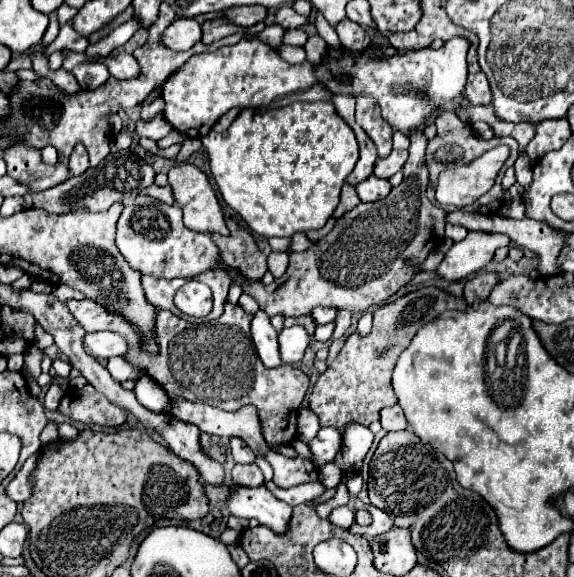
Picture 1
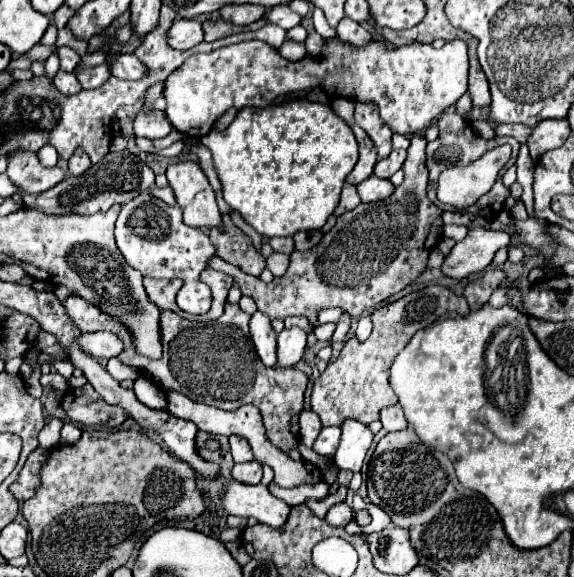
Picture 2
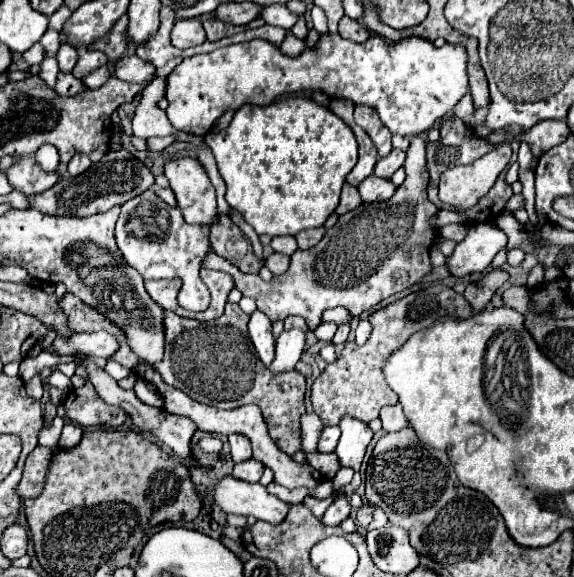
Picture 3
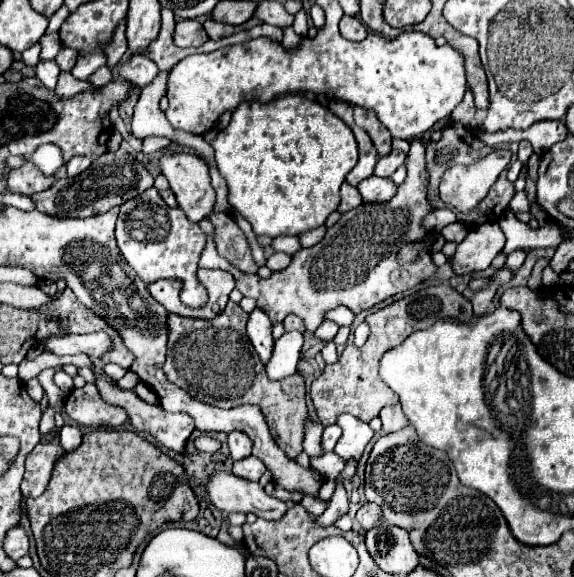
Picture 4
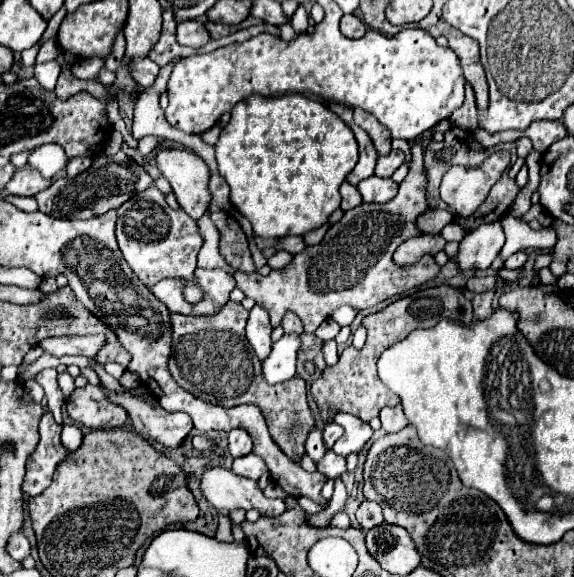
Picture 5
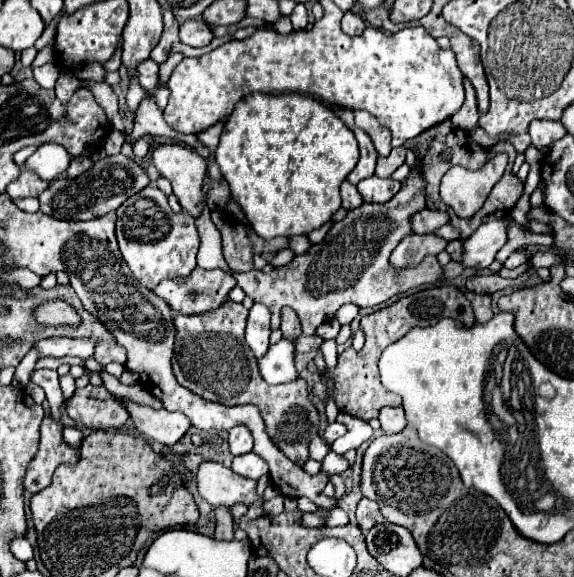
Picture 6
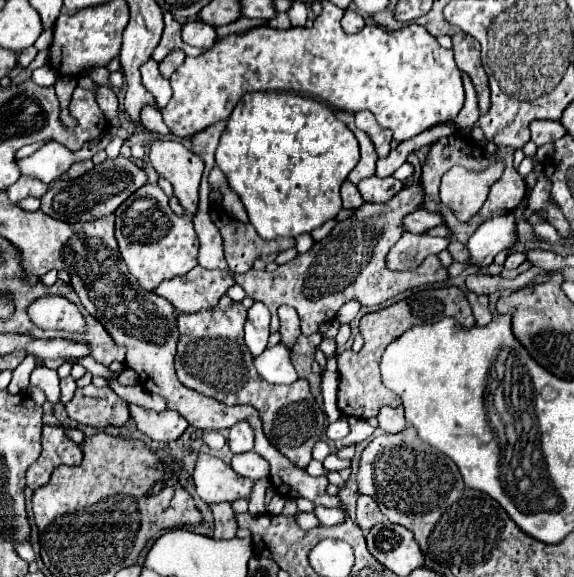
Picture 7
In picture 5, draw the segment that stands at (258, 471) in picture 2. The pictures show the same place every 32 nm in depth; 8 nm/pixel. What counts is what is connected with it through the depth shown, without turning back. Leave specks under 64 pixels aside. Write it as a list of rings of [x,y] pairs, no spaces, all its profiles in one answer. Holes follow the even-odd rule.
[[[254,454],[236,458],[232,464],[232,472],[236,472],[238,476],[244,476],[244,478],[250,478],[250,480],[258,480],[266,470],[268,470],[266,464]]]

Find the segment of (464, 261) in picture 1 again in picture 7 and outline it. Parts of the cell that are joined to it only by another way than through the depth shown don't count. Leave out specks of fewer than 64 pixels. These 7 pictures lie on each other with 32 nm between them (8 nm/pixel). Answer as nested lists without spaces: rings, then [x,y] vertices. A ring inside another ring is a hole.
[[[504,214],[486,220],[480,224],[480,228],[470,236],[466,250],[468,250],[468,264],[478,266],[490,266],[494,256],[508,248],[516,230],[516,218],[514,214]]]

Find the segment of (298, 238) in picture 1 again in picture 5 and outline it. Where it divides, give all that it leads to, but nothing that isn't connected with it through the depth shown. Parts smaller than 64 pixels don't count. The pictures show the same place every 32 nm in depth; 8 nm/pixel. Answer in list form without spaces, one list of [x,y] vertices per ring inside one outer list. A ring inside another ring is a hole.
[[[320,226],[320,228],[312,230],[312,232],[306,232],[306,234],[302,236],[302,238],[304,238],[304,244],[306,244],[306,246],[314,246],[314,244],[318,244],[318,242],[324,238],[326,230],[328,230],[328,226]]]

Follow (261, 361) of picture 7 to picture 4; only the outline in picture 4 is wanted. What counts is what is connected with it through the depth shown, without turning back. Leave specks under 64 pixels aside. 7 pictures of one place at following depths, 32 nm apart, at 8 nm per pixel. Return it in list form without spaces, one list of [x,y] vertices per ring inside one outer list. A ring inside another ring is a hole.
[[[298,330],[284,332],[276,340],[274,354],[272,354],[270,362],[266,364],[266,372],[268,372],[270,380],[280,380],[280,378],[296,372],[296,364],[300,360],[302,344],[304,344],[304,334]]]

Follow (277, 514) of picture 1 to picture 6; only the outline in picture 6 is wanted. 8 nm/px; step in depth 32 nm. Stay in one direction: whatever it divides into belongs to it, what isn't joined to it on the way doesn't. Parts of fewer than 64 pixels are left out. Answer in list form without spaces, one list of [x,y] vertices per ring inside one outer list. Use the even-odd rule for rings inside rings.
[[[204,462],[198,470],[198,490],[212,506],[232,508],[234,504],[252,506],[260,500],[256,494],[256,482],[234,474],[230,468],[218,462]],[[276,496],[272,500],[260,500],[262,502],[262,510],[266,516],[276,516],[276,514],[282,514],[284,512],[284,498],[282,496]]]

